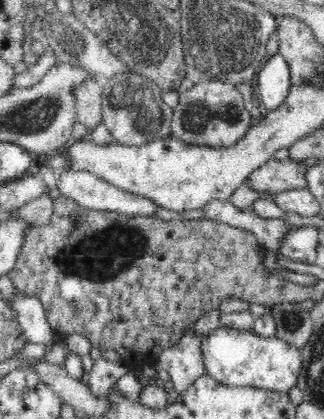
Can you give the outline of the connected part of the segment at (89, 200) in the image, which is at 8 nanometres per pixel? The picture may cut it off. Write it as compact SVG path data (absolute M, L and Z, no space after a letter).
M90 172L57 173L57 191L86 209L108 210L132 216L152 216L161 208L153 201L118 189Z

